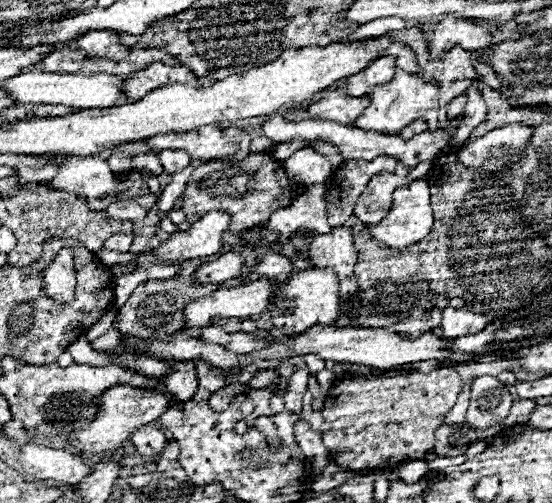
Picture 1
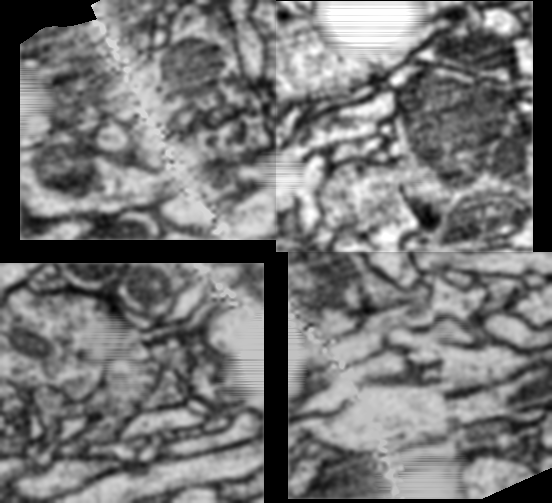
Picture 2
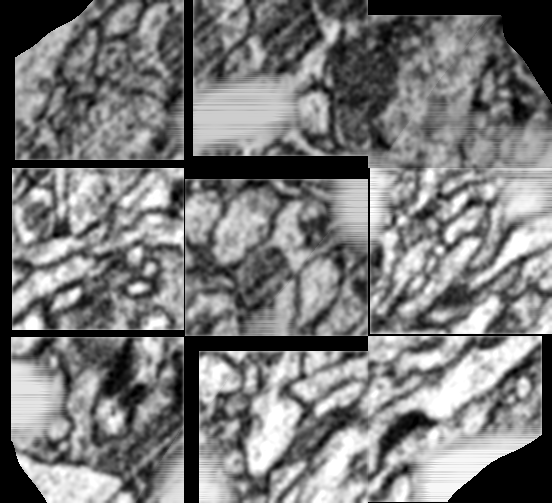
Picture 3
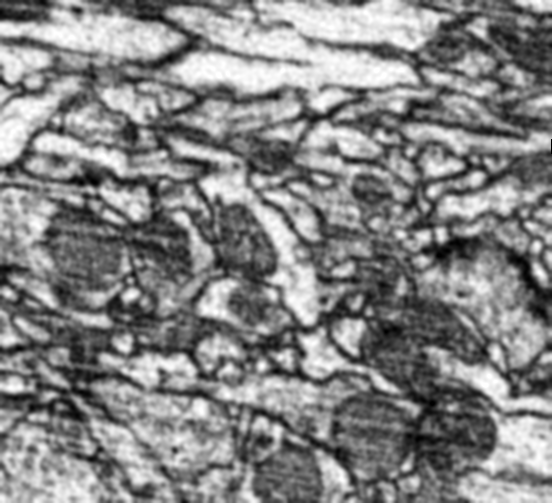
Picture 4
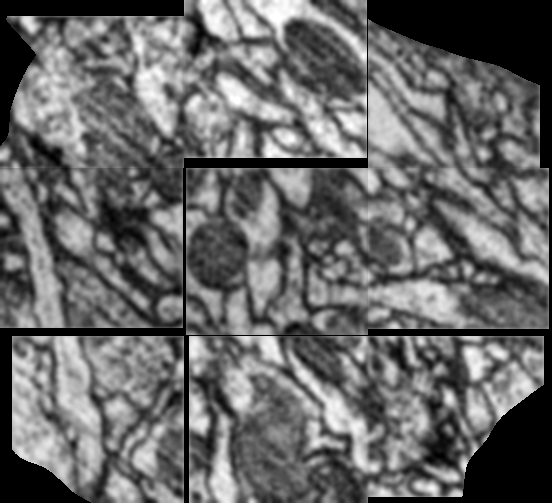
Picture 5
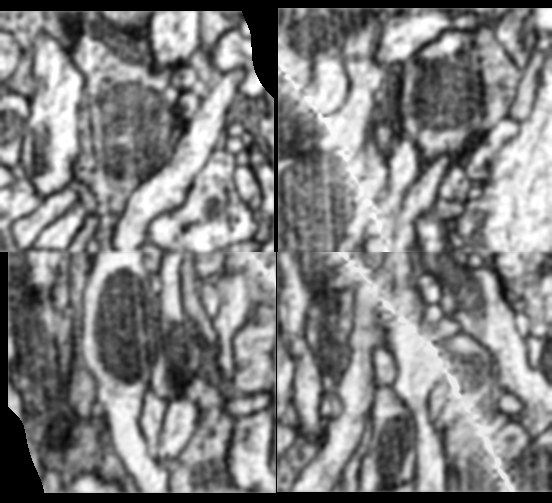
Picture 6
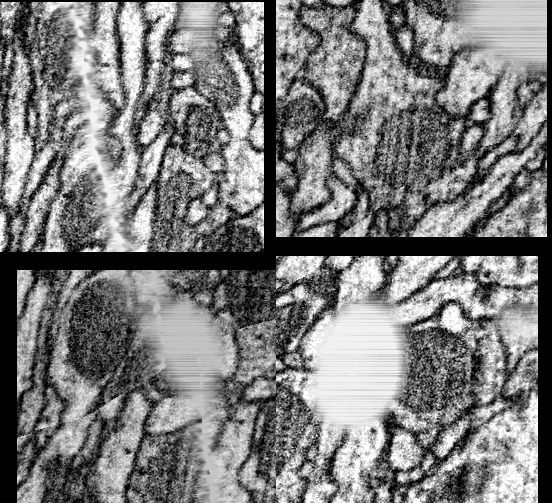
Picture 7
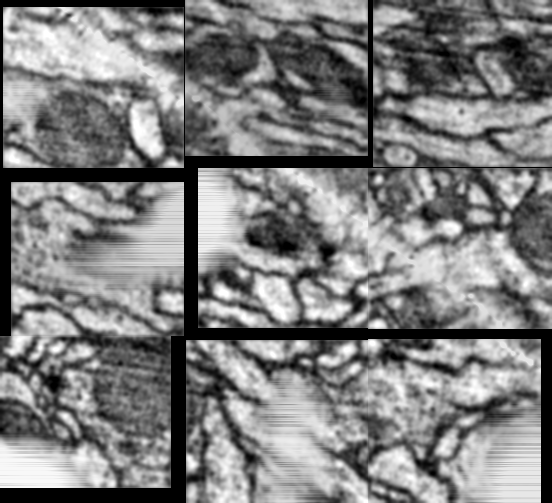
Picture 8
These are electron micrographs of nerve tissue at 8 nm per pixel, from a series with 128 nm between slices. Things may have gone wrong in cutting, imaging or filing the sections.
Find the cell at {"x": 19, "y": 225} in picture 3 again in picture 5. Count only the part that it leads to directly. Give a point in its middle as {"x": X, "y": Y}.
{"x": 18, "y": 295}

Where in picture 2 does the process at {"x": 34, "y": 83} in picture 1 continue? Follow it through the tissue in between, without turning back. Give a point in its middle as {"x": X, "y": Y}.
{"x": 198, "y": 502}

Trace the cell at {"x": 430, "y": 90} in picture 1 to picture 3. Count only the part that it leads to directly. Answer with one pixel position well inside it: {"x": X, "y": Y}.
{"x": 274, "y": 280}

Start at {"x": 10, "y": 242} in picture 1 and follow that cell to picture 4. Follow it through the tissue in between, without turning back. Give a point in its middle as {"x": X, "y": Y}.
{"x": 546, "y": 217}

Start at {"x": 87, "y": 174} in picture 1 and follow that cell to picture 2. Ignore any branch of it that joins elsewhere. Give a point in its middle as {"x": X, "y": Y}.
{"x": 149, "y": 422}

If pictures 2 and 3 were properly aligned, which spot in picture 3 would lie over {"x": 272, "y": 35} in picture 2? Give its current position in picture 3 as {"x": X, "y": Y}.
{"x": 129, "y": 95}

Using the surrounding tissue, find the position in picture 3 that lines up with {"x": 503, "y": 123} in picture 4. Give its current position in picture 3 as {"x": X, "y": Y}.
{"x": 524, "y": 232}

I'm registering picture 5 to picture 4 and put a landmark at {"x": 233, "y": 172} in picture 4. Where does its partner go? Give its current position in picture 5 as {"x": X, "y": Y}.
{"x": 271, "y": 121}

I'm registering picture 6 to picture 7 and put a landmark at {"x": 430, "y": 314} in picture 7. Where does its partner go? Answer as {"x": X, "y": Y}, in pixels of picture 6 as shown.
{"x": 436, "y": 41}

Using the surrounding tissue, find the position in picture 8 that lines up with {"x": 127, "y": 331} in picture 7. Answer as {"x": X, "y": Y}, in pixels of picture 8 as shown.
{"x": 224, "y": 86}

